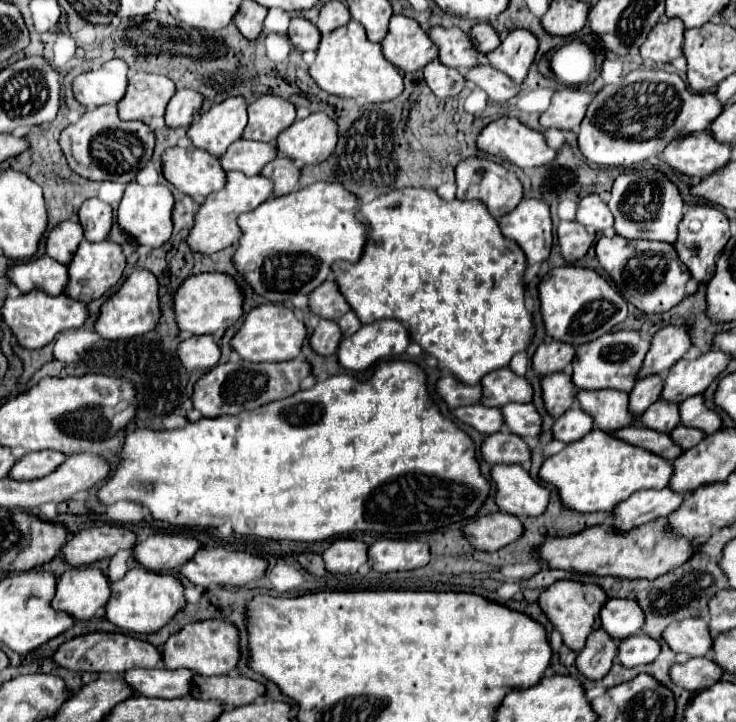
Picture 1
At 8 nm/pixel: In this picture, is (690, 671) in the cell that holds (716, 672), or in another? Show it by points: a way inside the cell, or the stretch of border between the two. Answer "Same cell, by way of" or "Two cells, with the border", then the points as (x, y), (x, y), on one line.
Same cell, by way of (703, 670)

